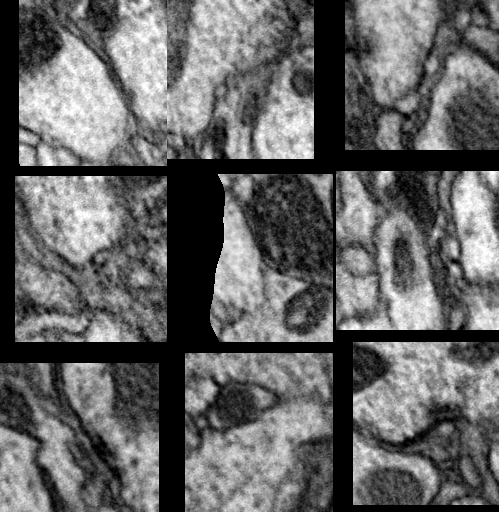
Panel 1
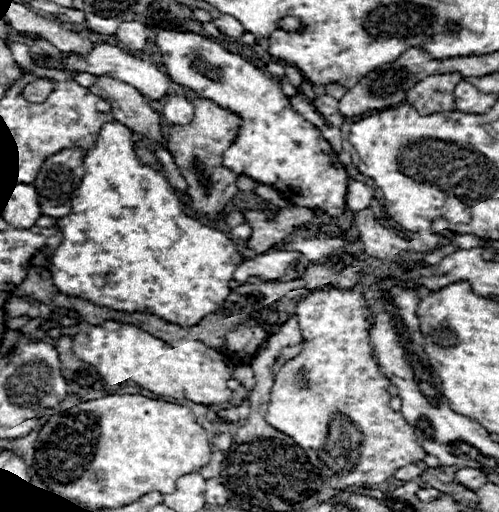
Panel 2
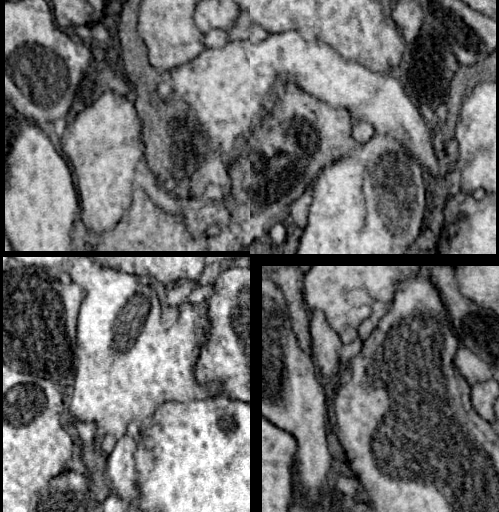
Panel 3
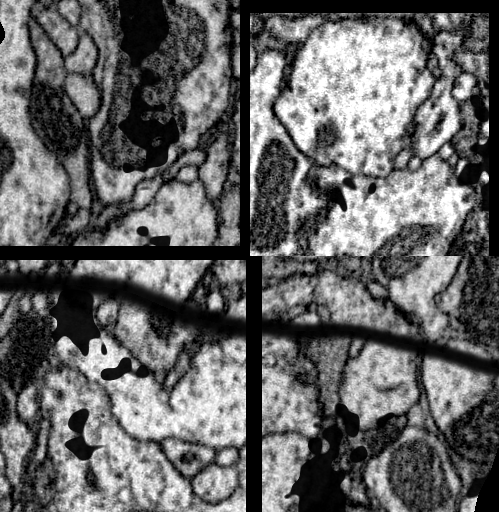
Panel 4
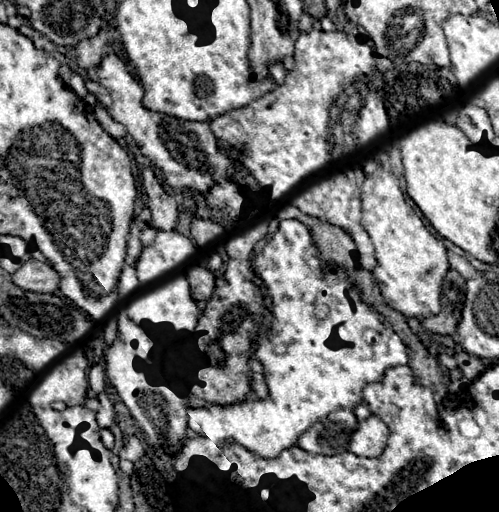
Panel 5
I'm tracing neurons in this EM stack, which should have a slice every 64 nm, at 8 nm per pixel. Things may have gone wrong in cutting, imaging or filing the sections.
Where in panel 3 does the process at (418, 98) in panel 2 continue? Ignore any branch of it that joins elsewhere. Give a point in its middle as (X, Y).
(475, 371)

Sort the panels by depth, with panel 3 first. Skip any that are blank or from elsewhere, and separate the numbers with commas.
3, 4, 5, 1, 2

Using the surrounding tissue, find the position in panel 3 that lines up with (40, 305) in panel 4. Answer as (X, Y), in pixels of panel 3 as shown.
(428, 115)

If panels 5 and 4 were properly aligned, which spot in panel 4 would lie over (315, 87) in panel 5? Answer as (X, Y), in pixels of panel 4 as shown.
(411, 201)

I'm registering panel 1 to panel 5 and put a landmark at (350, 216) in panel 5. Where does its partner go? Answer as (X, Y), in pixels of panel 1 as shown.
(19, 265)

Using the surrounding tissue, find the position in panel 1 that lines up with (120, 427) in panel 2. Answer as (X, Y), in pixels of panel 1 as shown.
(65, 68)

